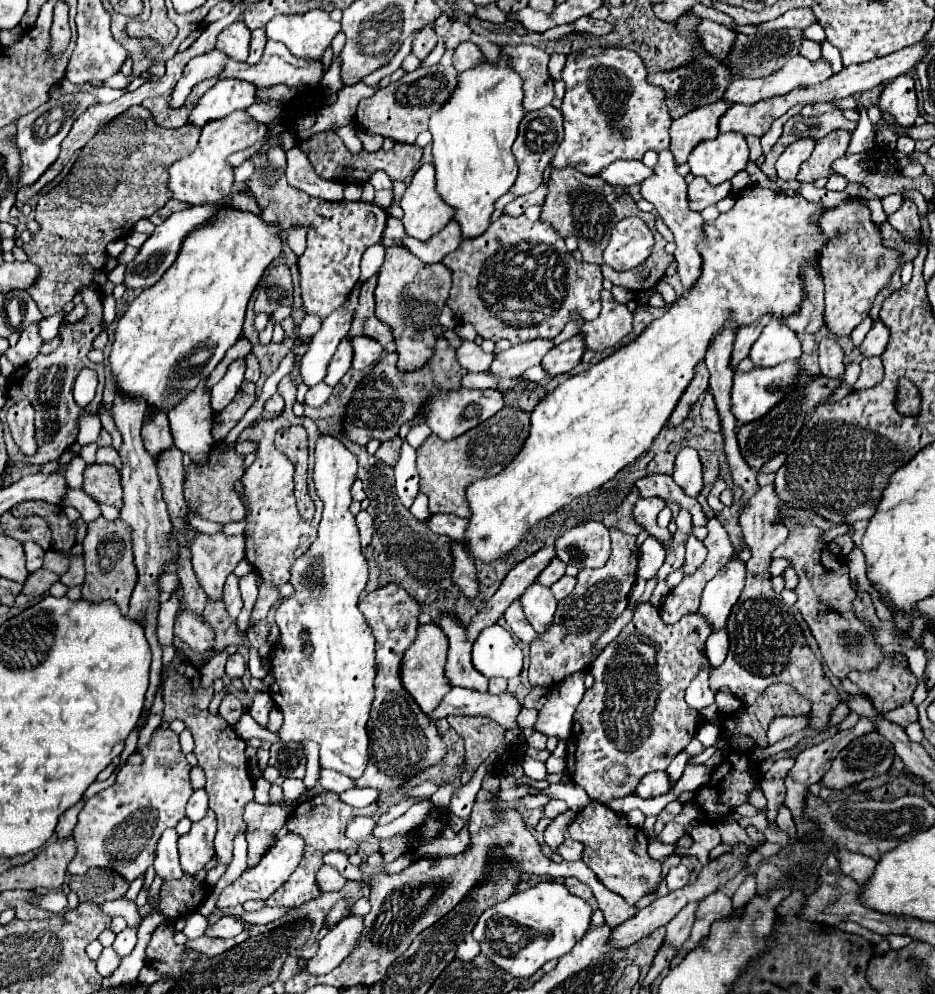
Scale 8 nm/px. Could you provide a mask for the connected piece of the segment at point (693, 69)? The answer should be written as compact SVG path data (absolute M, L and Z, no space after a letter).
M684 13L682 17L676 19L676 31L680 33L680 37L688 37L688 41L692 41L692 47L694 47L694 61L692 65L680 65L680 69L670 69L668 73L656 73L656 75L648 75L648 81L652 85L658 85L666 91L666 105L670 109L670 115L674 119L686 115L688 111L696 109L696 107L704 107L704 105L710 105L718 99L722 99L724 95L724 89L732 83L732 73L728 73L728 69L724 69L724 65L714 59L706 49L704 45L700 45L700 41L696 41L696 33L692 33L692 29L696 29L696 25L700 23L702 19L694 13Z

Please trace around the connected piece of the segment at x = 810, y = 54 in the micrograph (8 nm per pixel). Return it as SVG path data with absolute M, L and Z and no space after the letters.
M803 39L801 41L800 53L804 57L808 57L810 61L816 61L820 57L820 45L816 45L812 40Z

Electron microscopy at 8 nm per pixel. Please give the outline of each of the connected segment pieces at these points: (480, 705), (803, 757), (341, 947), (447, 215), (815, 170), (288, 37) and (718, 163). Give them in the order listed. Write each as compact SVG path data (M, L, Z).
M454 687L428 717L440 719L448 715L484 715L498 721L502 727L514 729L520 709L522 705L516 699L516 693L504 691L492 695L488 691L480 693L476 689Z
M860 719L852 729L846 729L846 731L838 731L836 735L832 735L830 739L826 739L826 741L822 741L822 743L818 743L818 745L814 745L814 747L808 747L808 749L804 749L798 757L796 757L796 765L790 769L790 773L786 775L786 799L784 799L784 803L786 803L786 807L792 811L792 817L796 824L797 834L800 837L804 837L808 833L813 833L816 831L816 825L814 825L814 821L810 821L810 819L804 819L802 815L802 807L804 807L804 799L806 799L806 793L808 793L808 785L812 785L812 783L818 783L820 781L820 777L824 777L824 773L830 769L830 765L832 765L832 761L834 761L834 757L836 757L836 753L840 753L852 739L856 739L856 737L860 737L860 735L864 735L864 733L868 733L868 731L872 731L874 729L874 723L872 721L868 721L868 719Z
M350 915L344 921L336 923L328 931L328 935L320 939L316 955L306 963L306 967L302 971L310 973L314 977L330 973L356 947L360 931L362 931L362 917Z
M424 163L410 179L410 185L402 197L404 209L402 223L410 237L420 241L430 239L448 225L454 217L454 209L436 193L436 171L432 163Z
M836 131L836 133L828 133L828 137L822 137L816 143L816 149L812 151L810 159L802 163L796 179L802 183L812 183L820 177L830 177L832 161L846 153L850 137L852 137L852 133L848 133L848 131Z
M312 9L304 15L274 17L266 25L266 37L284 43L292 55L306 59L322 59L324 49L340 31L340 23L332 21L326 11Z
M720 133L712 141L702 141L688 157L692 173L706 177L712 185L732 179L746 167L746 161L748 145L740 133Z

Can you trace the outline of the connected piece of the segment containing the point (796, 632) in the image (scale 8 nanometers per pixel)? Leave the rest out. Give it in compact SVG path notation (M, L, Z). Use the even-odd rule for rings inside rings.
M766 485L758 489L758 493L748 501L744 513L740 515L740 527L744 533L744 541L752 551L752 557L746 561L746 585L742 589L742 595L728 617L728 657L720 667L710 669L708 681L714 693L722 687L728 687L742 705L752 705L752 701L756 701L756 697L760 697L768 685L786 681L800 695L812 701L808 727L824 731L828 727L832 709L836 709L842 697L824 675L822 663L808 647L794 615L790 613L790 607L784 605L782 597L774 593L770 585L770 555L788 537L788 527L778 521L778 507L780 501L774 493L774 487Z

